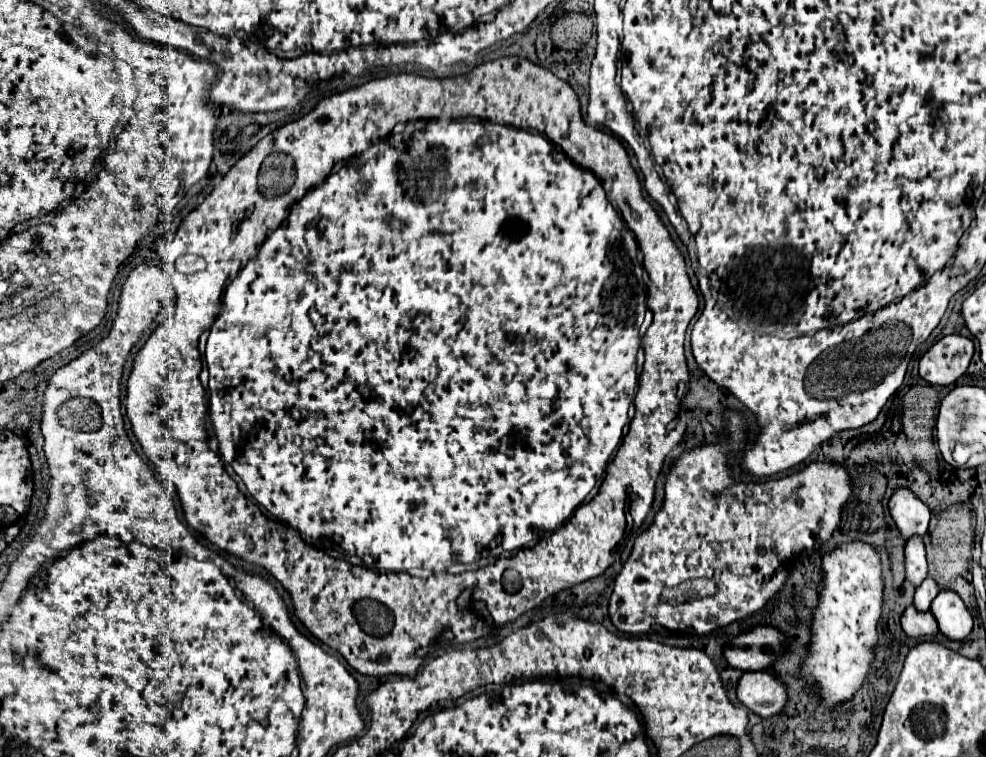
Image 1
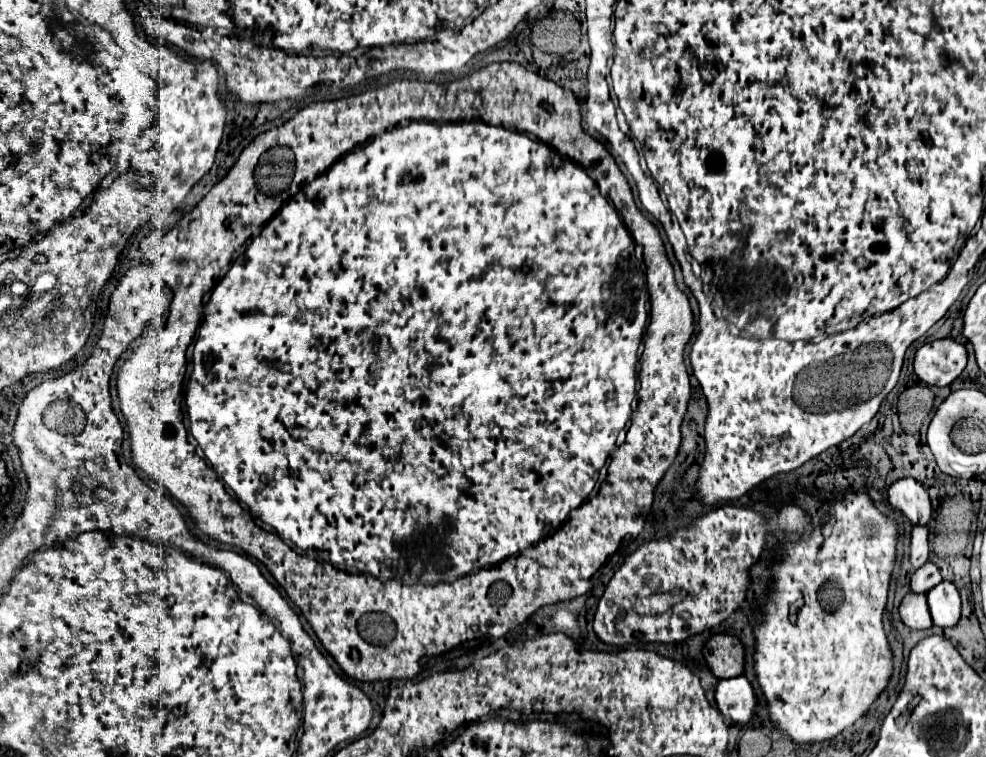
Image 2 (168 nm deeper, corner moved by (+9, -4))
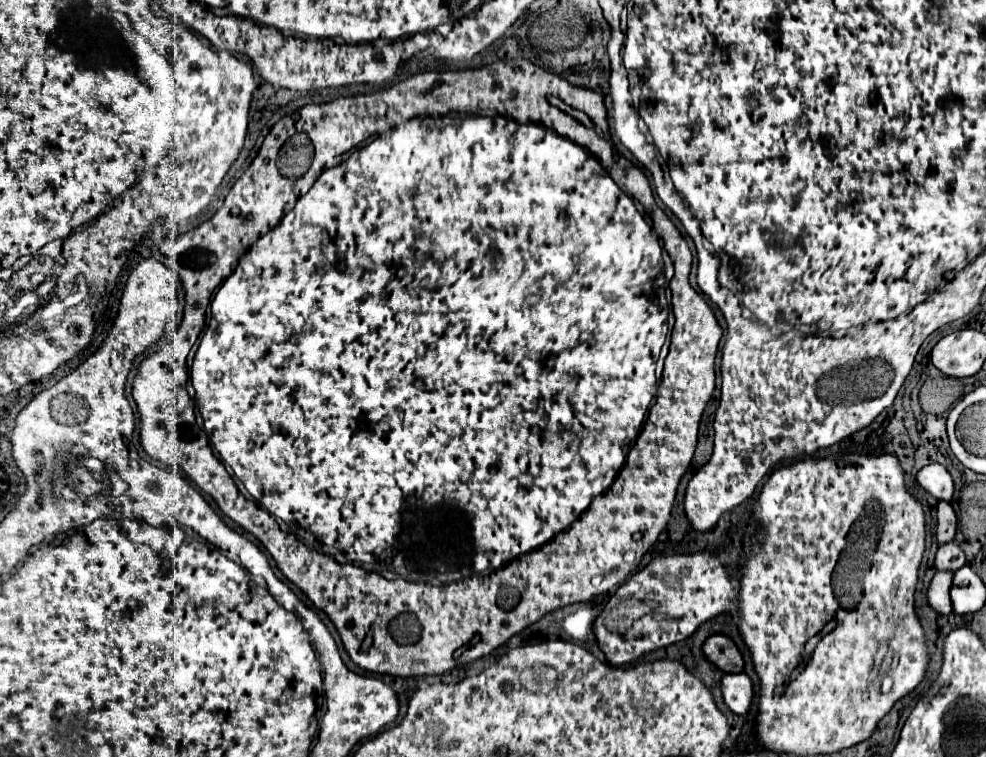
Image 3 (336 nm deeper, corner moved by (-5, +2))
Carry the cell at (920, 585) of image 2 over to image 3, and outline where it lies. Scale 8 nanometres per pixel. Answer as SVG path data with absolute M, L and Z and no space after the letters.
M956 542L942 544L936 554L936 570L958 570L966 564L966 556Z

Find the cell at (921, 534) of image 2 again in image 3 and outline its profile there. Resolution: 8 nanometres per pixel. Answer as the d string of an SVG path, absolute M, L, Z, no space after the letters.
M940 500L938 502L938 528L936 528L936 538L940 546L954 540L956 524L958 524L958 518L952 504L946 500Z

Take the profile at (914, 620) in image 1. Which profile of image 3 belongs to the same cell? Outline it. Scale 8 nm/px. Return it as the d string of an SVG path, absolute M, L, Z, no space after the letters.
M936 572L932 578L932 584L928 588L928 602L938 612L948 616L952 612L952 600L950 600L950 584L952 584L954 572Z

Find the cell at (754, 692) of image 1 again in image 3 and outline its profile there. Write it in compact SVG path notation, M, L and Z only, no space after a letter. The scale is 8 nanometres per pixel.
M744 672L724 674L720 688L722 688L724 704L734 714L746 714L748 712L752 698L754 698L754 690L752 690L752 680Z

